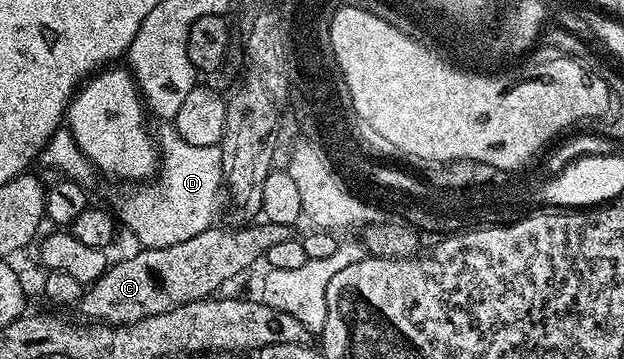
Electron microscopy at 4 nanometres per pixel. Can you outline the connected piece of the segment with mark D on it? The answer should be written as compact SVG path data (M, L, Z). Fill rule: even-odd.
M171 121L160 122L158 126L157 146L161 152L161 170L157 175L159 184L156 187L141 187L145 185L115 187L111 191L112 205L110 204L110 206L113 208L118 222L120 224L123 222L135 234L135 239L139 242L138 246L143 249L177 245L183 239L188 239L205 229L216 226L218 219L215 218L222 213L223 203L225 207L225 176L219 146L189 145L189 141L180 137L178 126Z

